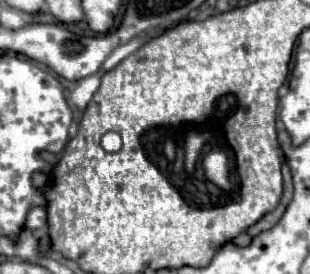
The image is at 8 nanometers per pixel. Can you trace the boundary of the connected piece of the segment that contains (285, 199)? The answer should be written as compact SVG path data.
M287 175L287 177L283 177L285 179L285 189L283 189L283 197L281 197L281 201L279 201L279 205L275 207L275 211L271 211L271 213L267 213L259 223L255 223L247 233L251 235L251 237L255 237L255 235L259 235L261 231L267 231L267 229L271 229L279 219L281 219L281 215L285 213L285 209L287 209L287 205L289 205L289 201L291 201L291 197L293 197L293 183L291 183L291 175Z

